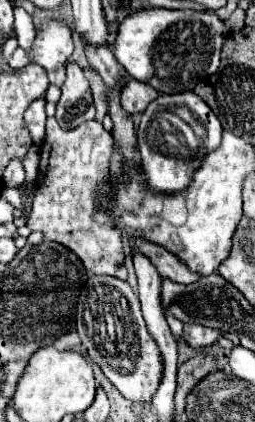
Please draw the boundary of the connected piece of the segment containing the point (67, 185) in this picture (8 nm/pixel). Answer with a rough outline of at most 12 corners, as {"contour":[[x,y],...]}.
{"contour":[[47,119],[27,227],[93,275],[127,281],[121,231],[97,225],[113,137]]}

